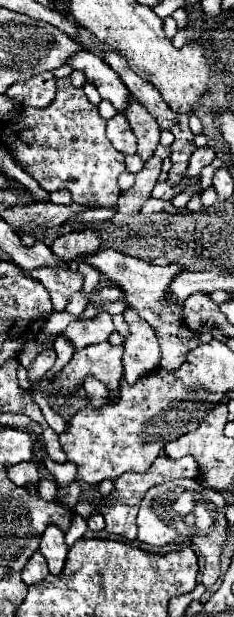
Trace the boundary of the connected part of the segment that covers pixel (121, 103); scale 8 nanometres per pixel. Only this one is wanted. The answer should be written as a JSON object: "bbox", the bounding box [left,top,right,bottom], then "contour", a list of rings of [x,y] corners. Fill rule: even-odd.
{"bbox":[67,51,129,113],"contour":[[[77,51],[69,57],[67,65],[71,69],[83,71],[87,81],[97,87],[99,95],[103,99],[111,101],[119,113],[125,111],[125,107],[129,103],[129,91],[123,85],[123,81],[119,79],[119,75],[101,57],[93,55],[89,51]]]}

